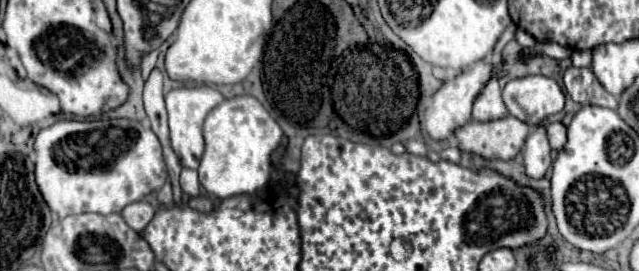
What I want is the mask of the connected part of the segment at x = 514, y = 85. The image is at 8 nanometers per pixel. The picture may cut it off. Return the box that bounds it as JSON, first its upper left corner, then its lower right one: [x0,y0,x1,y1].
[503,76,565,124]

